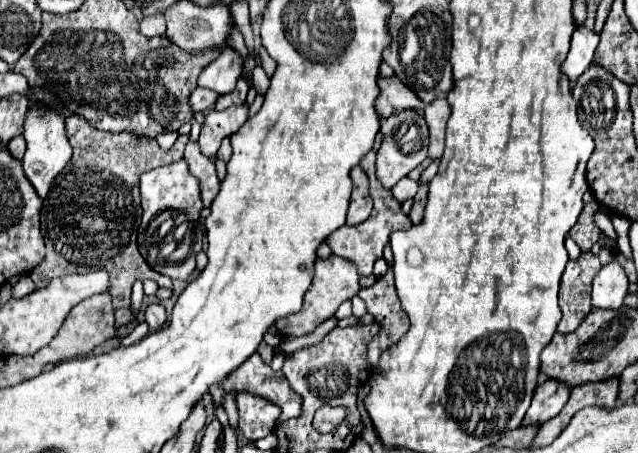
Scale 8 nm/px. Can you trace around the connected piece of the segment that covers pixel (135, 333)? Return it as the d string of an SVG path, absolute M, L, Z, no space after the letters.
M138 323L128 335L124 335L124 337L118 339L118 345L128 347L128 345L132 345L132 343L138 343L146 333L148 333L148 325L146 325L146 323Z

